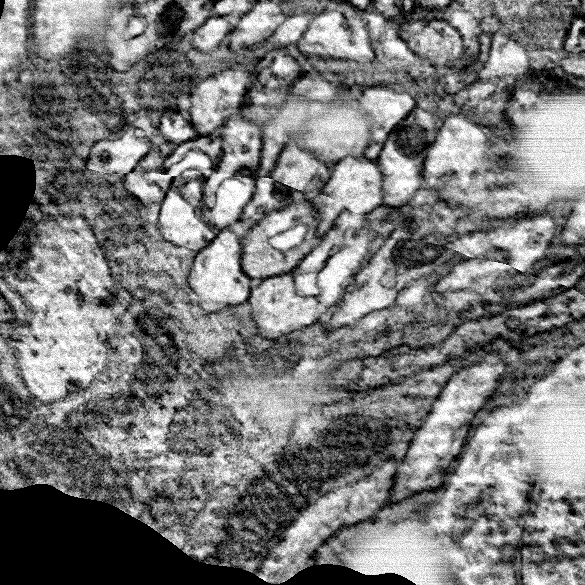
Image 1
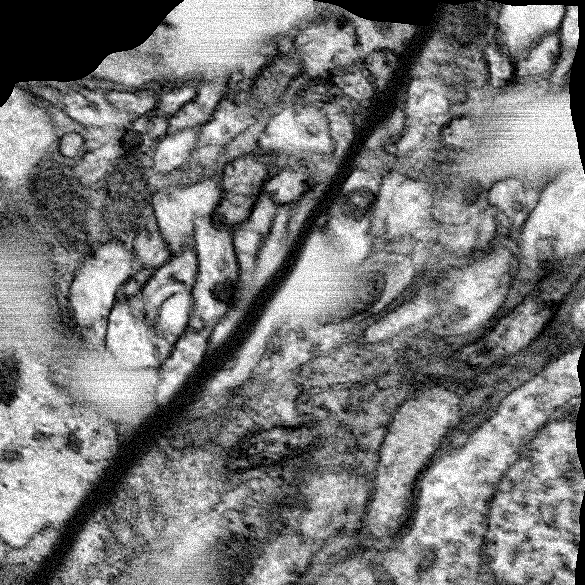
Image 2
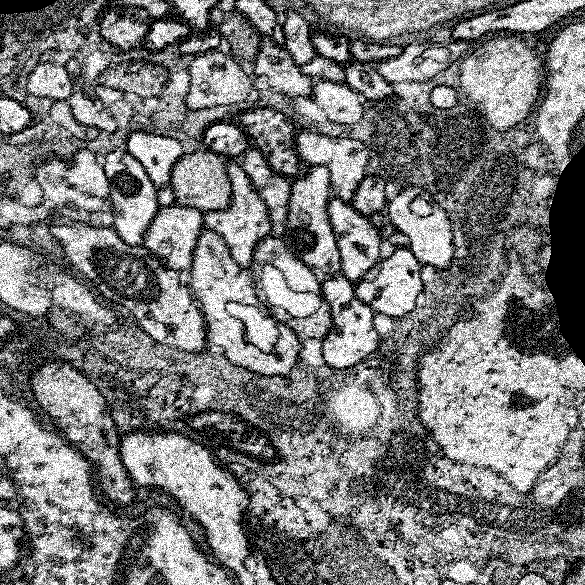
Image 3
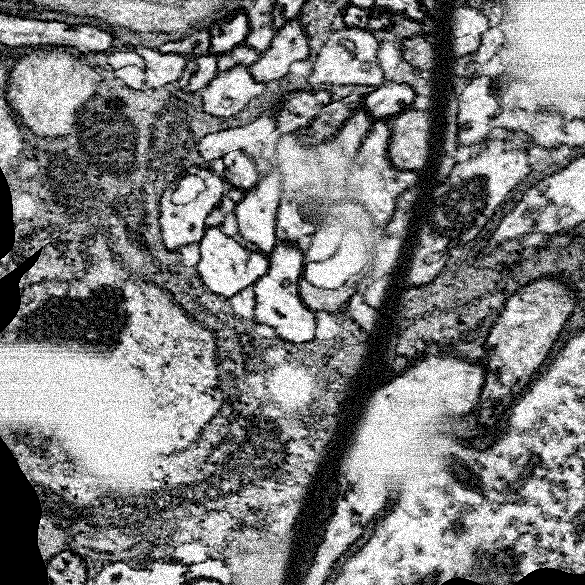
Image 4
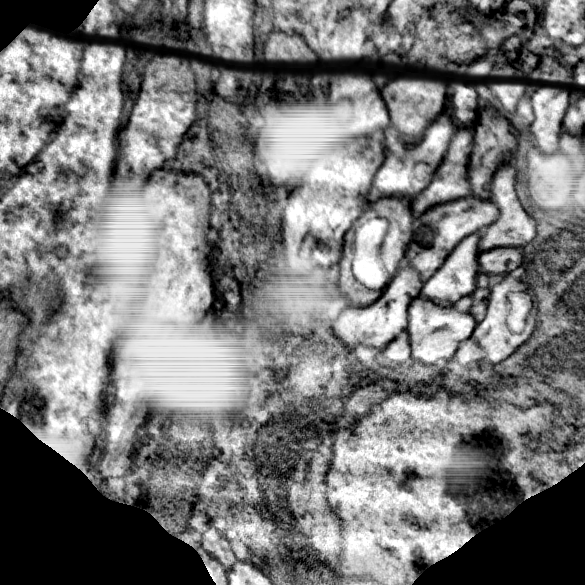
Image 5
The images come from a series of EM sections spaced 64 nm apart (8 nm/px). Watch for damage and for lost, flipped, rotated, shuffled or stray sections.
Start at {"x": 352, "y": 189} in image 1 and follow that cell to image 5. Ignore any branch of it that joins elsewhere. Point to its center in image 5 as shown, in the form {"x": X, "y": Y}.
{"x": 369, "y": 110}

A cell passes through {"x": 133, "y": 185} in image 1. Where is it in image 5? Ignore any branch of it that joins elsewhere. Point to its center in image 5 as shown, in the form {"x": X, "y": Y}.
{"x": 498, "y": 343}

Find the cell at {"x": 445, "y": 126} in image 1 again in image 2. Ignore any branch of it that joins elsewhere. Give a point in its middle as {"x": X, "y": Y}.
{"x": 404, "y": 208}

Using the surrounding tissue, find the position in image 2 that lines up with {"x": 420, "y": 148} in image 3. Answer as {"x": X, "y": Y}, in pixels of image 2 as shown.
{"x": 99, "y": 197}

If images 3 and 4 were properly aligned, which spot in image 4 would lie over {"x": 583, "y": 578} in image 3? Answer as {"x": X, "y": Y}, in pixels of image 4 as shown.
{"x": 62, "y": 577}

